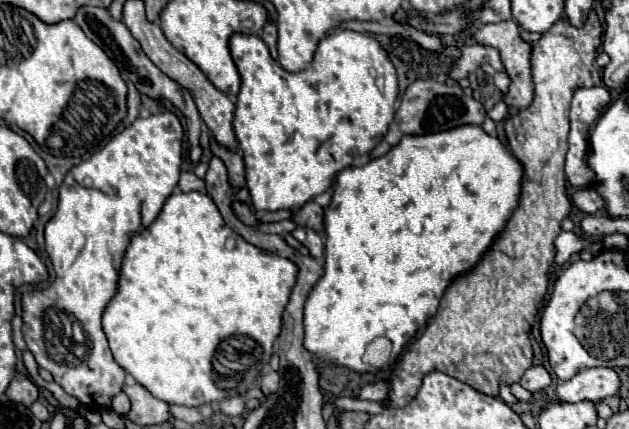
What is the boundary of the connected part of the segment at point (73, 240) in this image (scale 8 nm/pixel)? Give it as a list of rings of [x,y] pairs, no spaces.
[[[159,112],[159,118],[139,116],[125,130],[115,134],[89,160],[73,166],[59,188],[57,212],[45,228],[45,250],[51,254],[51,262],[55,266],[55,282],[43,290],[25,292],[21,298],[23,336],[27,348],[39,366],[47,368],[67,394],[79,398],[81,404],[91,410],[101,410],[101,406],[105,408],[111,396],[121,392],[125,370],[115,362],[107,346],[107,338],[101,328],[101,314],[117,292],[121,256],[127,248],[127,242],[131,240],[131,234],[142,230],[141,227],[146,228],[155,220],[155,214],[159,214],[163,202],[167,200],[167,194],[173,194],[179,182],[181,140],[183,128],[173,112]]]

